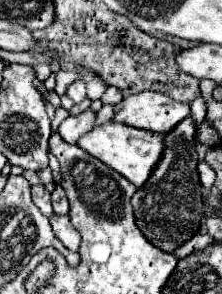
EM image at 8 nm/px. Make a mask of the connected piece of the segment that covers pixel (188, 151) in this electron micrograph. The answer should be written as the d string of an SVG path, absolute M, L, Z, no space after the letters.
M186 117L164 135L164 153L158 165L154 167L146 185L142 185L132 197L138 227L146 239L162 251L172 253L176 247L192 239L204 221L202 185L196 167L196 123L192 117Z

